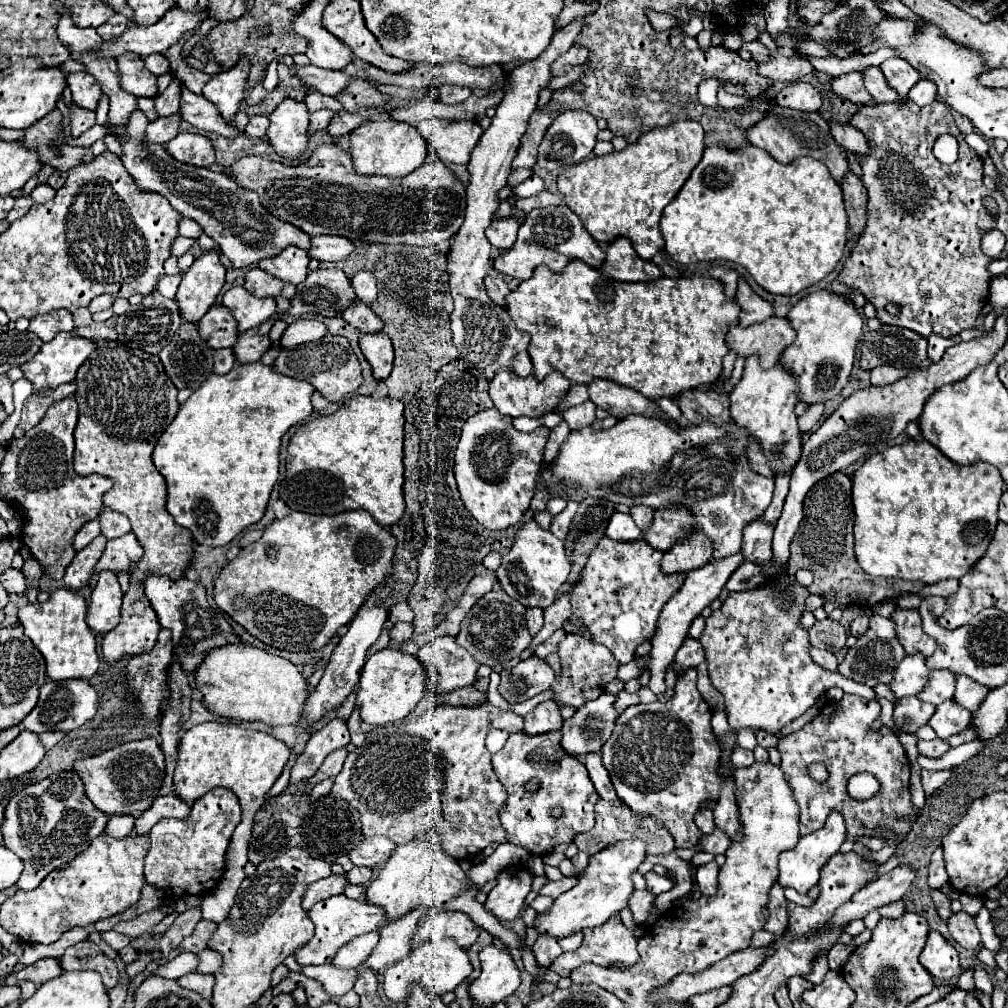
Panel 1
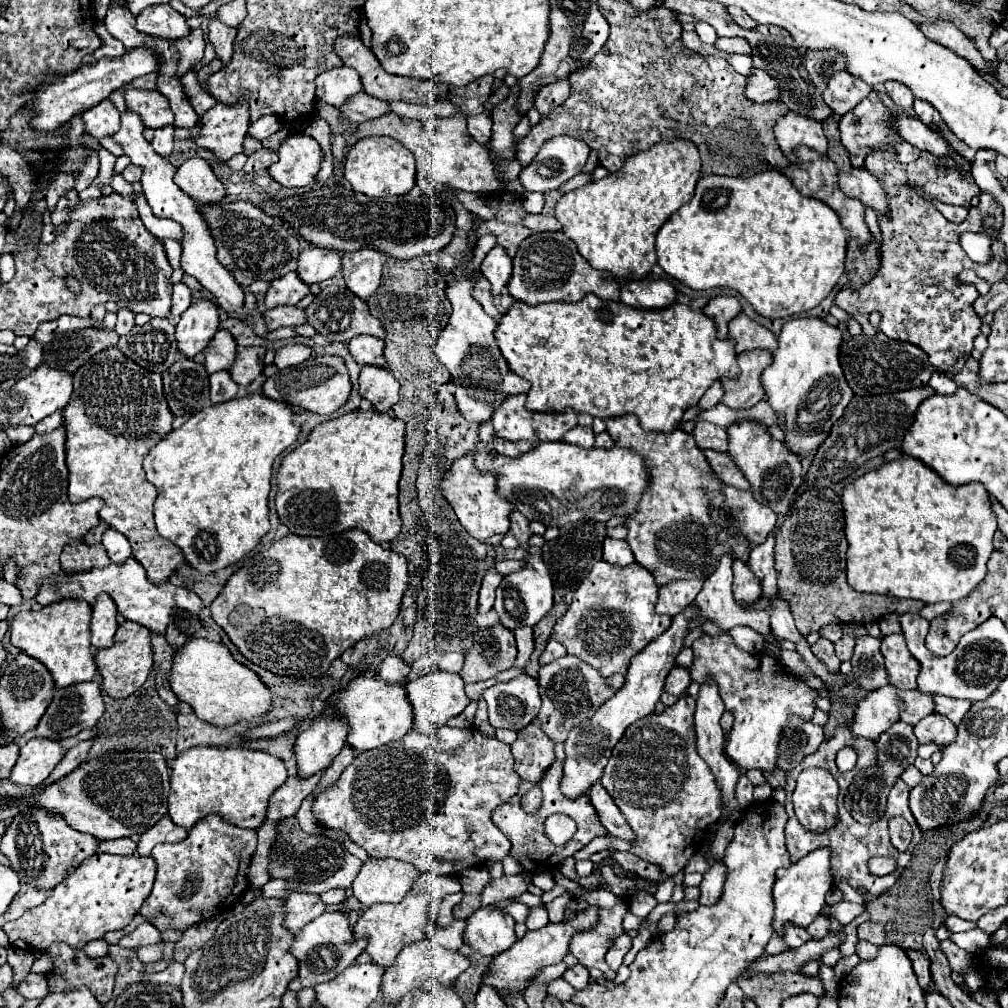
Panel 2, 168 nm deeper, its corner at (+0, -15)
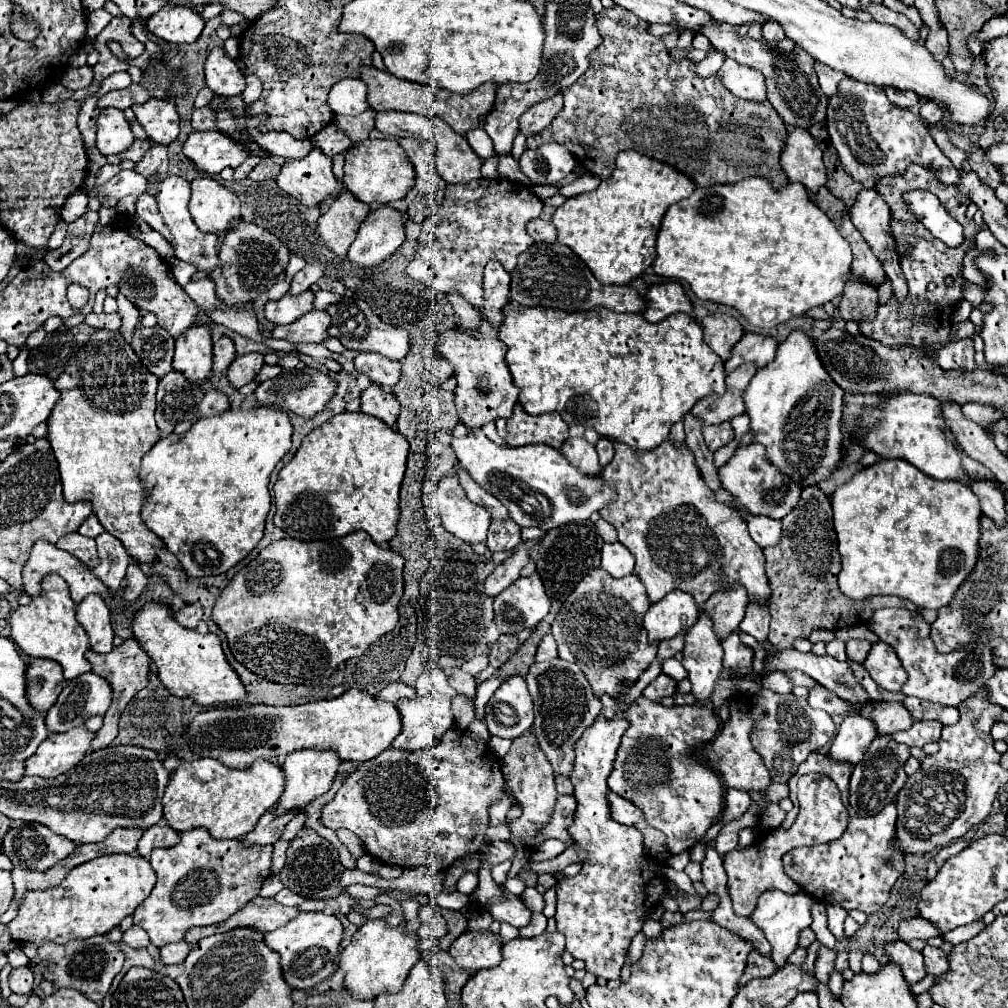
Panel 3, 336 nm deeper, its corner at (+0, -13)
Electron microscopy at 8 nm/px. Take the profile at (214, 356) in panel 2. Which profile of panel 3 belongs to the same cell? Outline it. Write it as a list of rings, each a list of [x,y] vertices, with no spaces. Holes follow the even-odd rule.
[[[221,337],[213,345],[213,373],[223,373],[235,359],[235,347],[229,337]]]

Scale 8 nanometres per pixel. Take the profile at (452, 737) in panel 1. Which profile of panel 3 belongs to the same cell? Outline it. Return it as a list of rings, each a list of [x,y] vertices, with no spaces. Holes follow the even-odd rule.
[[[449,729],[437,745],[429,749],[417,753],[385,749],[375,759],[361,763],[357,771],[343,781],[335,799],[323,807],[323,825],[353,831],[363,841],[365,849],[387,865],[405,869],[433,865],[439,871],[447,871],[457,859],[479,853],[489,827],[487,811],[505,791],[507,783],[501,773],[501,759],[489,745],[471,739],[465,731]]]

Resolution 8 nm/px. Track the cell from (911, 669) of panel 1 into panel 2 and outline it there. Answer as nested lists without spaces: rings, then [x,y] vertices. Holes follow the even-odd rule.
[[[885,685],[857,703],[853,717],[853,735],[877,739],[885,729],[899,721],[905,703],[899,699],[899,689]]]

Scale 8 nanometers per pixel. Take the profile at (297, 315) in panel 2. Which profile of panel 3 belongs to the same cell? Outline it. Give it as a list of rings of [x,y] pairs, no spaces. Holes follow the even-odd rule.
[[[313,309],[313,313],[307,313],[301,317],[301,321],[295,321],[293,325],[279,325],[273,329],[275,339],[285,339],[291,343],[323,343],[331,327],[329,313],[321,313]]]

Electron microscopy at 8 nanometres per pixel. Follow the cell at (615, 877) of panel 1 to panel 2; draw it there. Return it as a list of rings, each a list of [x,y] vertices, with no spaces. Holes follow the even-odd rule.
[[[591,905],[585,911],[577,911],[577,915],[571,915],[565,921],[547,923],[543,929],[527,931],[523,939],[517,939],[507,951],[493,957],[491,971],[487,973],[487,977],[483,977],[483,983],[489,983],[491,987],[495,987],[501,993],[501,997],[507,997],[511,991],[523,993],[527,981],[533,979],[541,967],[563,961],[563,957],[569,953],[569,943],[575,933],[593,931],[597,927],[597,921],[599,921],[599,907]]]

